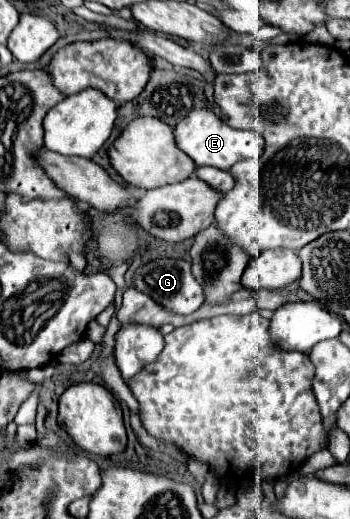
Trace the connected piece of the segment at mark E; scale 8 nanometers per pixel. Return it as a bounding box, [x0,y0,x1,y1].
[175,108,265,170]

